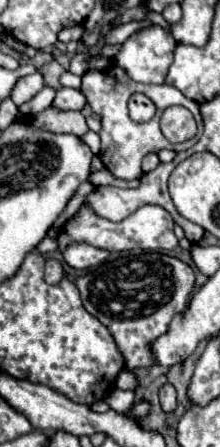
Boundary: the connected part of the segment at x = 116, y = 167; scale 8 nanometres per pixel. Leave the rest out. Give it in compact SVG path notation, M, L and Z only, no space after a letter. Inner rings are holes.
M111 65L107 71L87 71L83 77L81 77L81 89L79 89L85 99L87 99L87 105L93 109L93 113L101 115L101 131L99 131L99 137L101 137L101 153L99 153L99 159L103 161L105 169L109 173L113 173L117 179L125 179L125 181L131 181L135 177L139 177L143 171L141 171L141 159L147 155L147 153L157 153L161 149L165 149L165 145L173 145L165 139L165 135L161 133L161 127L159 127L159 119L161 119L161 113L167 109L167 107L173 107L173 105L181 105L185 109L189 109L193 115L195 115L195 121L199 127L201 125L201 115L199 115L199 103L187 99L179 89L175 89L173 85L167 85L167 83L161 83L161 85L145 85L145 83L137 83L133 81L125 69L117 67L117 65ZM131 93L143 93L147 95L155 107L157 107L157 113L151 121L147 123L133 123L127 115L127 101L131 97Z

